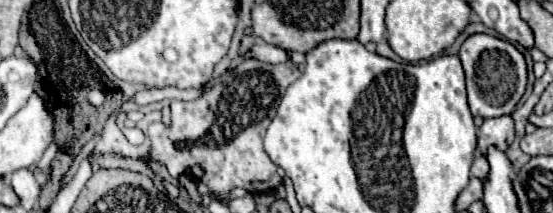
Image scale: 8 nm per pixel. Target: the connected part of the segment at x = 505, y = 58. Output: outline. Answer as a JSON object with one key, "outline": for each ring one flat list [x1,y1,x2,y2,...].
{"outline":[[473,34,463,42,459,58,463,62,467,78,467,96,473,116,495,118,511,114,515,104,523,96,527,84,527,66,523,54,511,42,501,40,497,36]]}

